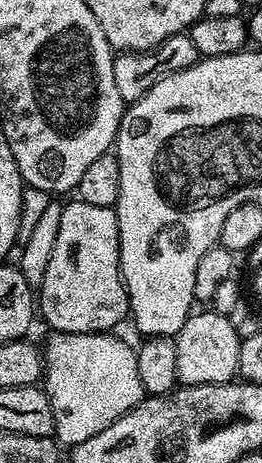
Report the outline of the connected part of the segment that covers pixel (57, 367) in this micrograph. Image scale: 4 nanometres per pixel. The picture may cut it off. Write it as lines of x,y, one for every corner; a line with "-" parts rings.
52,331
50,335
47,345
41,348
44,366
41,380
53,406
53,436
60,445
74,446
85,442
85,438
93,438
93,434
117,422
117,418
144,399
141,374
137,374
136,349
118,340
115,334

